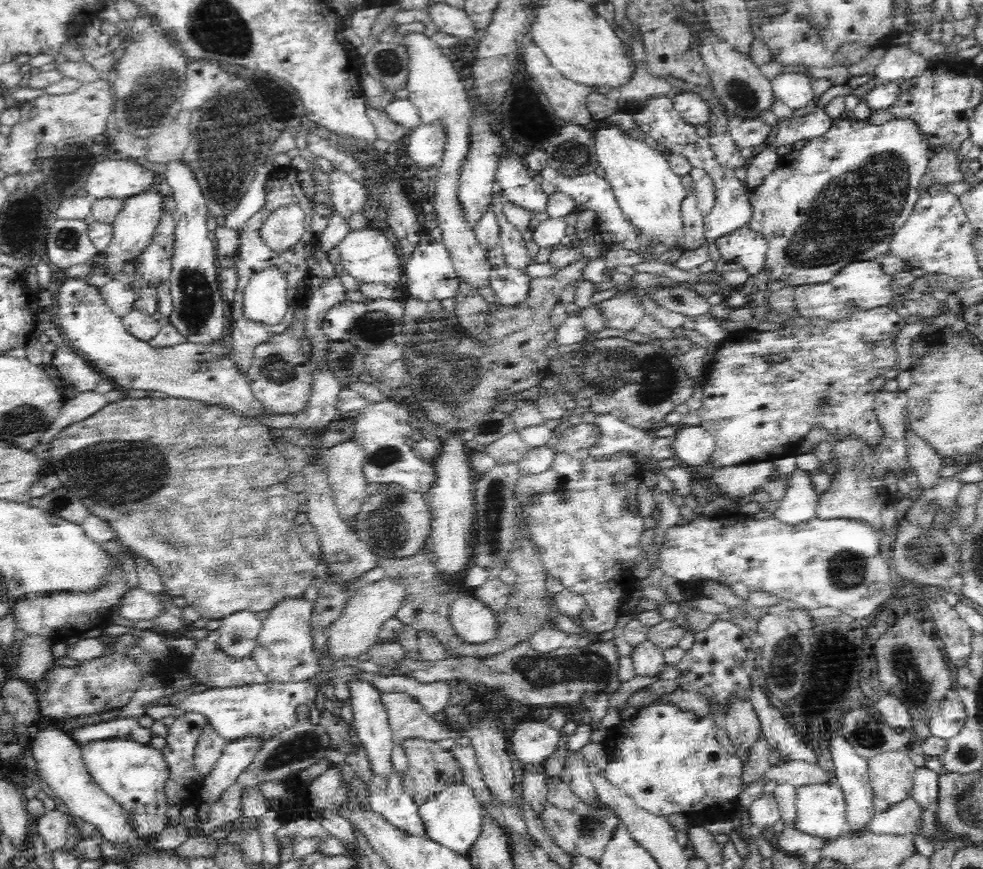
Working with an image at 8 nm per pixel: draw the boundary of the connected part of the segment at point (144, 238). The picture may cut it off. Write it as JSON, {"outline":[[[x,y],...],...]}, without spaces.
{"outline":[[[152,189],[125,200],[123,209],[118,213],[116,220],[112,224],[112,240],[101,251],[106,252],[106,254],[103,254],[106,263],[102,266],[104,275],[110,277],[122,272],[124,264],[133,263],[138,255],[142,254],[142,251],[151,243],[155,228],[164,211],[163,208],[162,195]]]}

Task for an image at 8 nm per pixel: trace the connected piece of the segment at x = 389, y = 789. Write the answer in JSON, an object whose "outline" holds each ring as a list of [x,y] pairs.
{"outline":[[[357,672],[346,675],[342,681],[350,689],[348,701],[353,709],[354,726],[357,730],[358,740],[362,743],[362,748],[366,749],[366,755],[372,770],[373,777],[367,786],[372,811],[382,815],[388,823],[391,823],[394,827],[399,827],[400,830],[404,830],[412,836],[426,836],[426,826],[420,817],[420,808],[408,794],[405,794],[402,777],[399,776],[392,765],[393,736],[387,717],[387,707],[383,705],[381,699],[381,691],[367,679],[364,679],[363,674],[357,674]]]}

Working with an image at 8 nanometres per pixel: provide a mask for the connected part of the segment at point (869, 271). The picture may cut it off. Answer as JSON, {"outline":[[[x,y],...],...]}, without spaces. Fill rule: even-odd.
{"outline":[[[878,260],[852,262],[842,268],[830,282],[820,285],[800,286],[795,288],[795,310],[800,320],[809,321],[815,317],[836,321],[844,319],[856,309],[871,310],[891,306],[894,302],[893,291],[890,288],[891,277],[884,273]]]}

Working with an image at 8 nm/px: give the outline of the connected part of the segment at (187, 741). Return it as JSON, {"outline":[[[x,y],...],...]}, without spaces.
{"outline":[[[186,712],[184,715],[175,717],[175,721],[167,728],[166,745],[161,750],[164,752],[164,757],[166,757],[171,771],[165,788],[169,806],[189,806],[199,798],[203,781],[195,770],[193,760],[196,754],[196,743],[200,740],[200,733],[206,725],[210,724],[204,715]]]}

